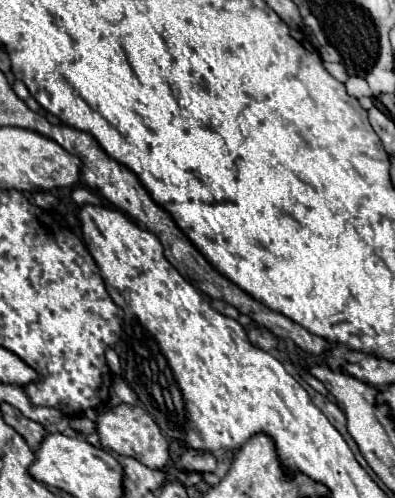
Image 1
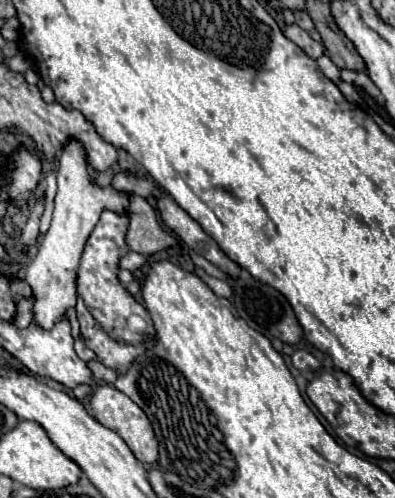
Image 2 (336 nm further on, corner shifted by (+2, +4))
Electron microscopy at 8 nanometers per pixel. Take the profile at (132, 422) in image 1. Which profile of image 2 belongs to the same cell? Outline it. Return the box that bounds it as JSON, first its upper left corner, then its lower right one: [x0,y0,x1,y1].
[91,384,157,464]

